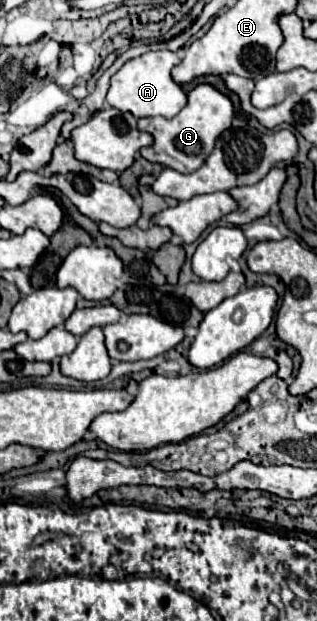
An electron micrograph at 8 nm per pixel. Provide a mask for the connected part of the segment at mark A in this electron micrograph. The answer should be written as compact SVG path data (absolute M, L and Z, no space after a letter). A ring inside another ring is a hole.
M148 51L136 59L130 59L112 79L110 79L110 91L108 91L108 105L132 113L136 119L160 115L164 119L170 119L178 115L186 105L186 93L174 79L170 77L170 71L174 65L178 65L180 59L172 51Z

